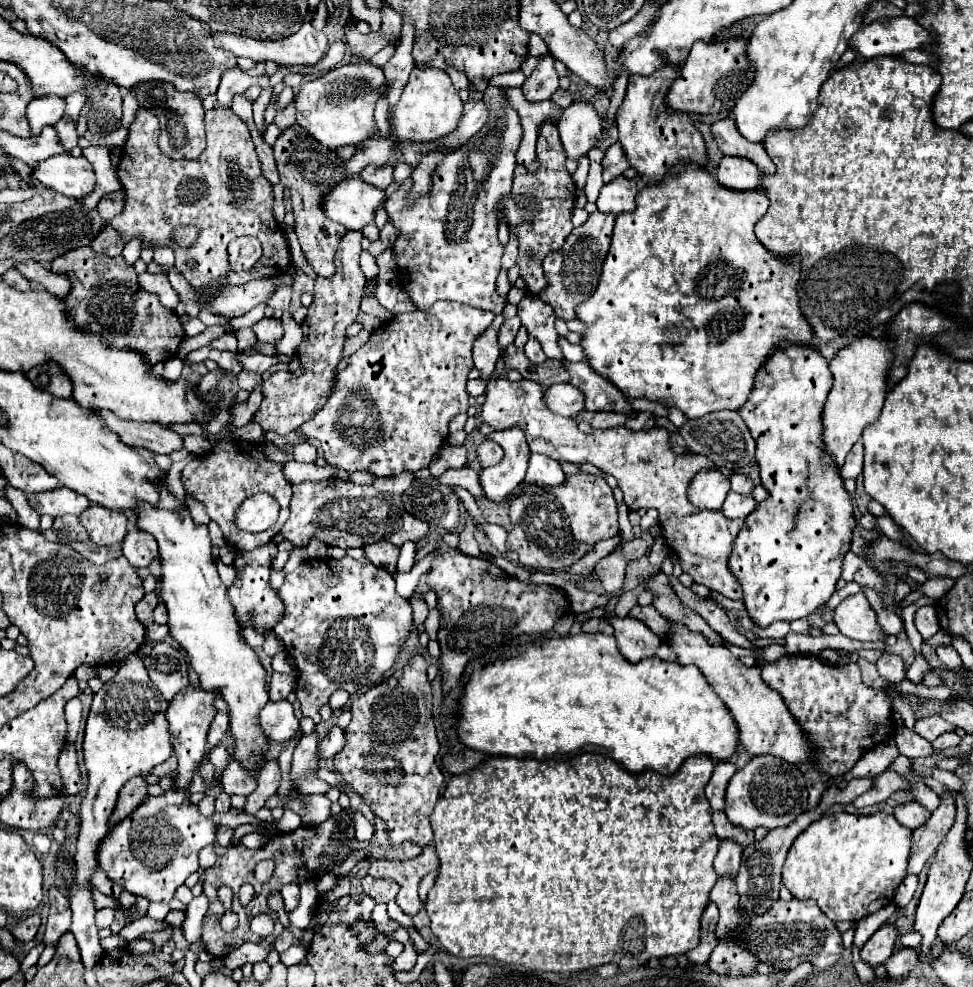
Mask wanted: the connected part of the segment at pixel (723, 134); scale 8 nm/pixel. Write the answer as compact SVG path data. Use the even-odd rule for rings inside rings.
M726 118L720 122L712 124L712 134L718 142L718 148L726 154L726 156L740 156L746 158L750 162L754 162L760 170L760 174L774 174L774 164L770 160L770 156L766 154L762 144L754 144L748 142L736 128L734 128L734 120Z

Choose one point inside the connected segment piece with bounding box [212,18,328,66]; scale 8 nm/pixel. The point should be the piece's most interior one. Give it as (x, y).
(308, 46)

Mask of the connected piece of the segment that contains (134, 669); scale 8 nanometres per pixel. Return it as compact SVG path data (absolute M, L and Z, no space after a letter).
M138 654L126 656L124 664L112 680L108 680L96 694L86 720L84 736L84 764L88 770L88 792L82 798L80 808L80 836L76 846L76 878L70 886L70 906L72 906L72 924L70 932L78 942L82 952L82 962L86 968L94 968L102 958L98 928L94 924L94 898L90 878L98 868L98 846L106 838L108 828L106 820L114 810L118 792L126 780L134 776L146 776L150 770L166 762L174 750L170 744L170 734L166 728L166 710L168 702L158 692L158 688L148 678L144 662Z

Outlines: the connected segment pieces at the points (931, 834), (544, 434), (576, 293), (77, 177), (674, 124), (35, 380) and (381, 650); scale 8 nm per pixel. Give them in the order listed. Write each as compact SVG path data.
M944 792L942 794L942 804L940 808L930 816L930 820L912 832L912 854L908 858L908 874L920 874L926 860L934 856L938 844L954 824L956 808L952 802L952 794Z
M490 380L480 418L492 430L522 428L528 446L534 452L542 452L558 462L590 462L602 472L612 474L624 492L624 502L630 512L638 512L640 508L658 510L666 544L674 550L682 570L690 574L694 582L704 584L728 598L740 598L742 590L730 574L726 560L732 552L734 536L740 532L744 520L730 520L722 516L720 510L698 510L686 500L686 484L694 478L694 472L712 468L714 464L710 464L710 460L706 460L706 456L702 454L682 456L672 452L672 448L668 446L668 430L664 428L636 432L626 426L616 426L582 434L572 418L562 418L550 412L546 404L542 404L542 392L544 388L540 384L534 384L532 380Z
M594 212L588 216L586 224L578 226L572 230L572 234L566 238L564 246L560 252L552 252L544 260L544 278L546 278L546 288L538 292L538 296L554 308L556 318L562 320L574 320L576 312L574 308L592 296L594 286L598 286L598 278L602 272L602 262L608 254L610 248L610 236L614 228L614 216L606 216L602 212Z
M58 154L58 156L50 156L42 162L38 162L34 168L32 168L32 174L30 174L36 182L64 194L64 196L70 196L70 198L84 198L86 194L90 194L94 188L96 188L96 174L94 174L94 168L92 164L80 156L80 158L74 158L70 154Z
M654 72L654 76L632 76L628 80L624 102L616 112L616 126L620 132L620 144L624 148L624 154L630 166L646 184L662 182L666 174L682 160L704 168L708 164L704 138L700 130L692 124L690 116L682 112L672 112L664 104L664 96L676 76L678 72Z
M50 364L30 370L26 378L34 384L34 388L42 392L50 392L56 398L72 396L72 386L70 386L70 380L66 380L66 374L58 372L58 368L50 368Z
M344 556L340 560L306 560L286 576L278 596L284 602L284 614L276 622L274 632L282 638L284 648L288 648L288 654L298 668L294 692L302 714L312 718L314 724L320 722L320 708L328 704L332 692L340 690L340 686L354 686L354 696L376 686L394 666L412 628L412 606L396 594L392 574L382 572L382 568L374 568L374 564L366 558L354 560Z

